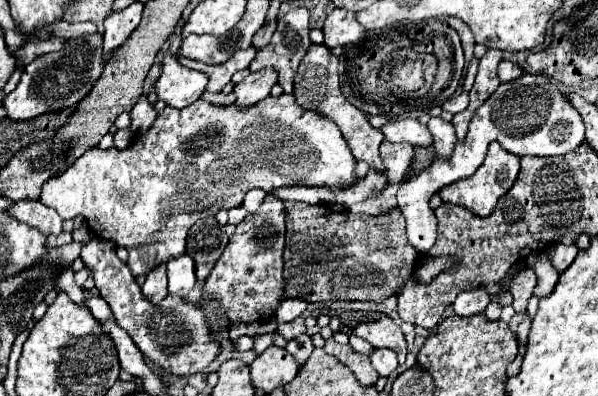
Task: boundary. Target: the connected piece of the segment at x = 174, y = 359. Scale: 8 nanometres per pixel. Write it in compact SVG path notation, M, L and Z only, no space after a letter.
M95 237L87 245L83 245L81 259L93 271L95 287L99 289L99 295L109 303L117 325L129 333L129 337L135 341L145 357L153 359L163 369L169 369L171 373L183 377L203 371L217 357L219 345L209 335L203 311L199 311L185 299L179 301L175 297L167 297L159 305L151 305L149 301L145 301L133 273L117 257L115 245L109 245L105 239Z

